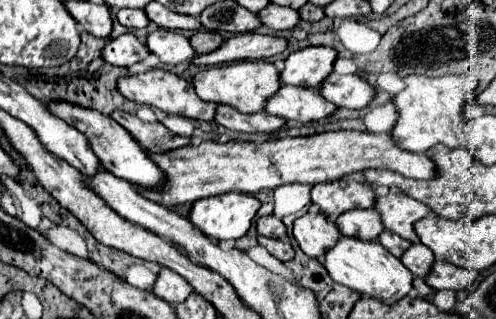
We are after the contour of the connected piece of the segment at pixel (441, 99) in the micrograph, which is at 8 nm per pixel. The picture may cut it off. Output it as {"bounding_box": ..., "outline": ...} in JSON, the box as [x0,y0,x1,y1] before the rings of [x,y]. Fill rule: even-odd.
{"bounding_box":[392,74,478,152],"outline":[[[464,74],[438,76],[438,78],[406,76],[404,82],[406,82],[406,88],[394,96],[394,104],[400,114],[400,120],[392,130],[394,142],[408,152],[428,152],[438,144],[444,144],[448,148],[458,148],[456,132],[464,124],[462,108],[466,102],[466,94],[478,88],[478,78],[476,78],[476,84],[474,84],[474,78]]]}

